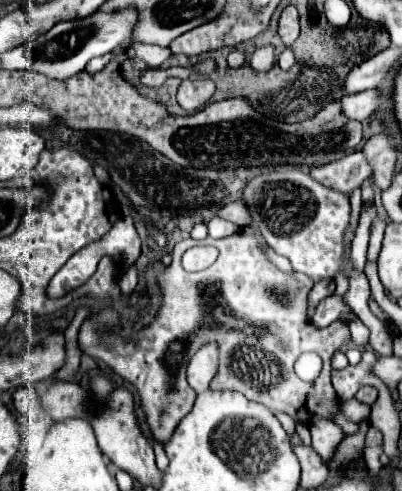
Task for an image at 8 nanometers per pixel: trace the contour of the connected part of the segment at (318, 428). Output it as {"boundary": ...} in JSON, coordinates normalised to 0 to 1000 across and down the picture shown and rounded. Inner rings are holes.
{"boundary":[[[781,851],[771,859],[771,880],[776,880],[776,908],[806,941],[816,941],[821,925],[831,921],[831,908],[841,908],[841,900],[861,888],[841,864],[801,851]]]}

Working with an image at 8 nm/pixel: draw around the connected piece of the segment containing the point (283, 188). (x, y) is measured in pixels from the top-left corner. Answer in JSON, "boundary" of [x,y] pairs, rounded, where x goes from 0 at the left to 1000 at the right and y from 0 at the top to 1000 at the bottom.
{"boundary":[[[746,338],[657,342],[607,383],[602,407],[627,432],[637,464],[667,501],[711,521],[736,554],[766,558],[781,574],[831,566],[851,542],[851,481],[871,456],[871,407],[781,371]]]}

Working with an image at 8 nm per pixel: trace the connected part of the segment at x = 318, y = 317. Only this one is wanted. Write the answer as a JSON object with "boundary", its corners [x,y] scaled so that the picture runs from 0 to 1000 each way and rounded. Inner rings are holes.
{"boundary":[[[826,599],[826,603],[806,607],[806,611],[796,611],[776,652],[781,652],[781,660],[791,668],[806,668],[806,664],[821,664],[826,656],[846,652],[846,644],[861,640],[861,635],[876,635],[876,631],[861,623],[856,607],[846,599]]]}

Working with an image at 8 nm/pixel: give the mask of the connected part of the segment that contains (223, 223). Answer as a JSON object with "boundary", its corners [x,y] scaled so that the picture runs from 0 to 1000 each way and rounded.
{"boundary":[[[532,440],[532,444],[517,452],[517,468],[522,468],[522,481],[527,481],[527,485],[562,485],[562,481],[592,473],[597,464],[582,460],[577,452],[547,444],[547,440]]]}

